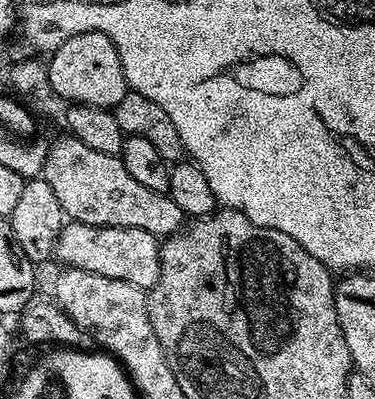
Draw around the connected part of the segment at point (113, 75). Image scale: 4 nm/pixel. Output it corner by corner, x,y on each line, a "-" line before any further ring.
77,33
61,46
50,52
49,85
56,96
60,95
71,105
81,107
106,107
114,109
117,101
129,90
129,80
121,65
121,57
105,33

